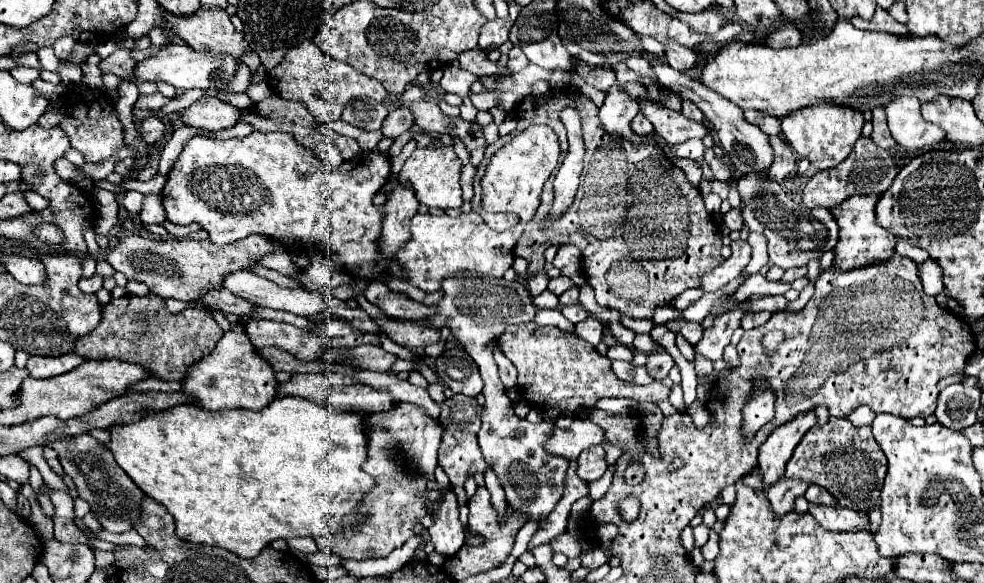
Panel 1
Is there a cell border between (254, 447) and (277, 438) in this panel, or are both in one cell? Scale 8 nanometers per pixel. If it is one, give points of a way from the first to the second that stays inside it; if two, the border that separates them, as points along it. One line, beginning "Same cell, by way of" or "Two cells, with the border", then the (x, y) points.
Same cell, by way of (266, 443)

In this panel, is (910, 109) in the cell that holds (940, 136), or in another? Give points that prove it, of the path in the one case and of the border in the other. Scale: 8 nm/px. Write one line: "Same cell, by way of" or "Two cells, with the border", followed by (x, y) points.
Same cell, by way of (921, 142)

